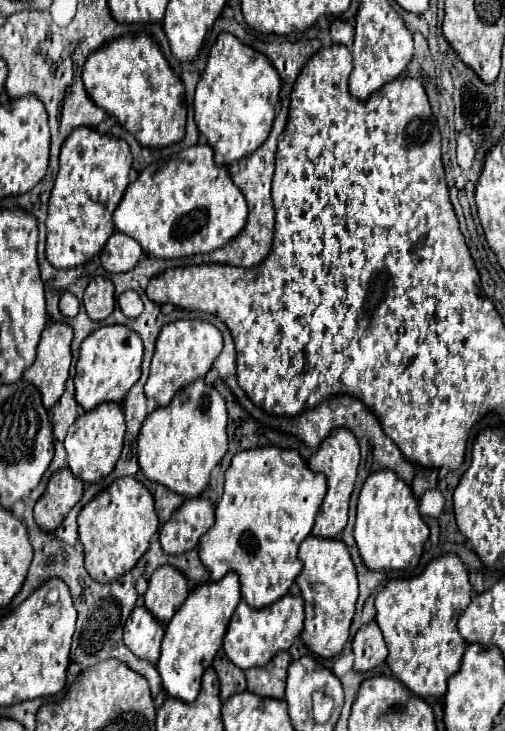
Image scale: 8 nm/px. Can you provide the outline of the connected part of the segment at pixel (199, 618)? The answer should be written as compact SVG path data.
M230 571L220 581L210 581L196 587L186 599L186 605L182 605L182 609L178 609L178 613L172 617L162 639L162 655L156 663L162 685L170 697L182 699L186 703L192 703L196 699L202 673L212 665L214 655L222 649L226 627L240 599L240 579Z

